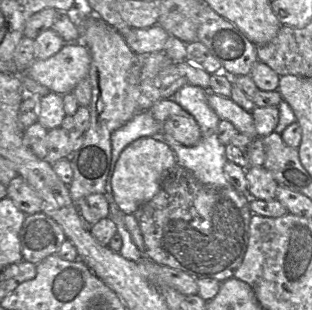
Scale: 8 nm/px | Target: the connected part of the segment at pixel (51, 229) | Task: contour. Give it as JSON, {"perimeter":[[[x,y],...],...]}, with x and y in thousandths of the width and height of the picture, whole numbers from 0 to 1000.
{"perimeter":[[[135,684],[80,700],[61,765],[74,839],[109,852],[179,819],[212,774],[199,732]]]}

